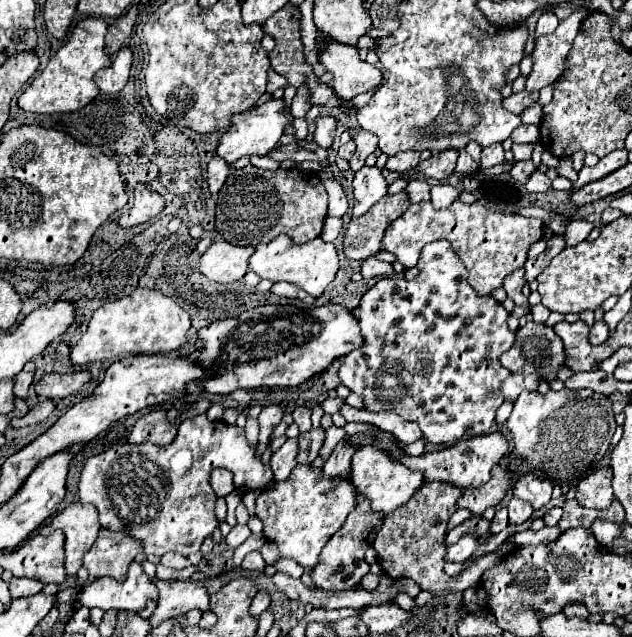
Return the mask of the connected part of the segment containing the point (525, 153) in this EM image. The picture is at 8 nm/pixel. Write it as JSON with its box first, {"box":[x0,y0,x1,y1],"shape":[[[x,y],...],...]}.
{"box":[511,144,533,162],"shape":[[[513,144],[511,152],[513,152],[513,158],[517,162],[519,160],[529,160],[531,158],[531,152],[533,152],[533,146],[531,144]]]}

